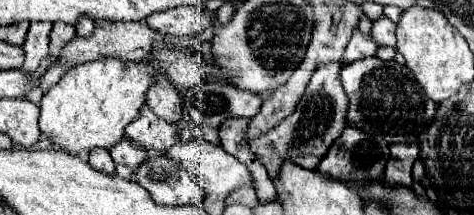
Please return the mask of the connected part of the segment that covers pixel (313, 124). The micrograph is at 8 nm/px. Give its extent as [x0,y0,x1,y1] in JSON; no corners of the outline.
[249,60,347,180]

